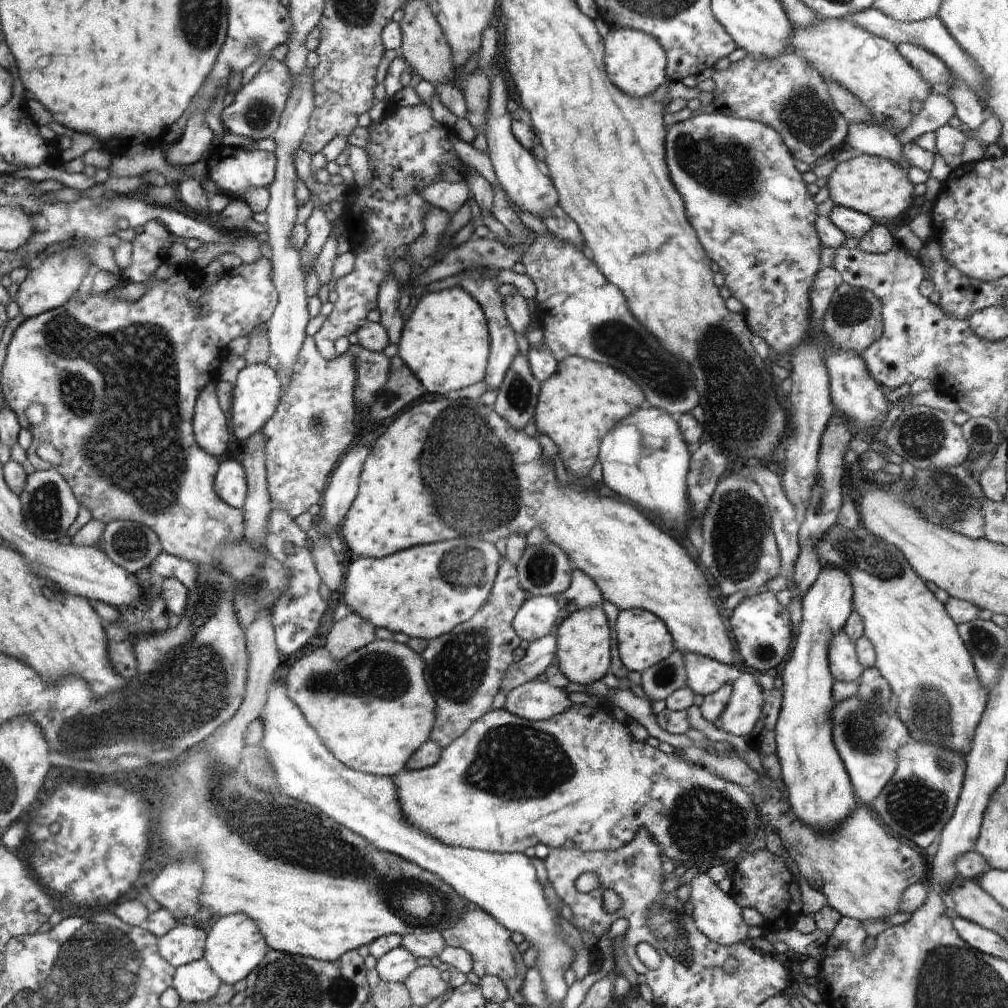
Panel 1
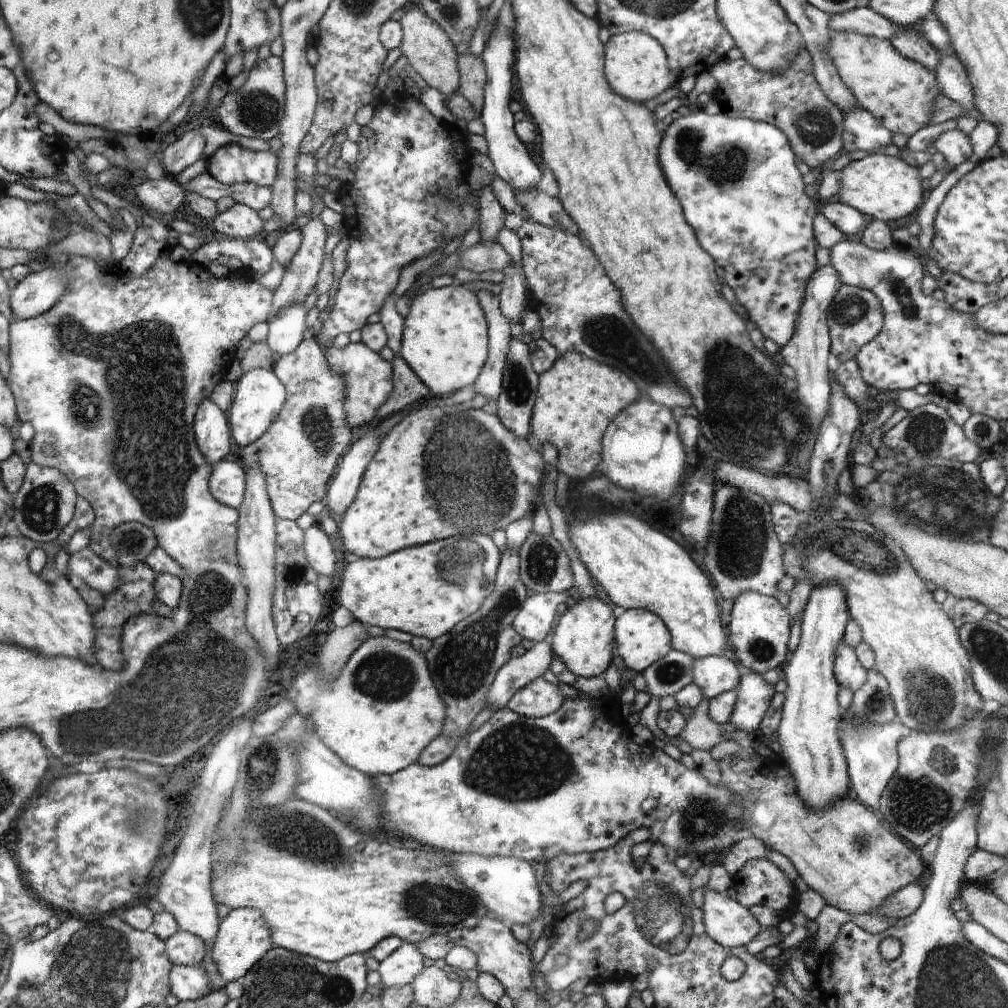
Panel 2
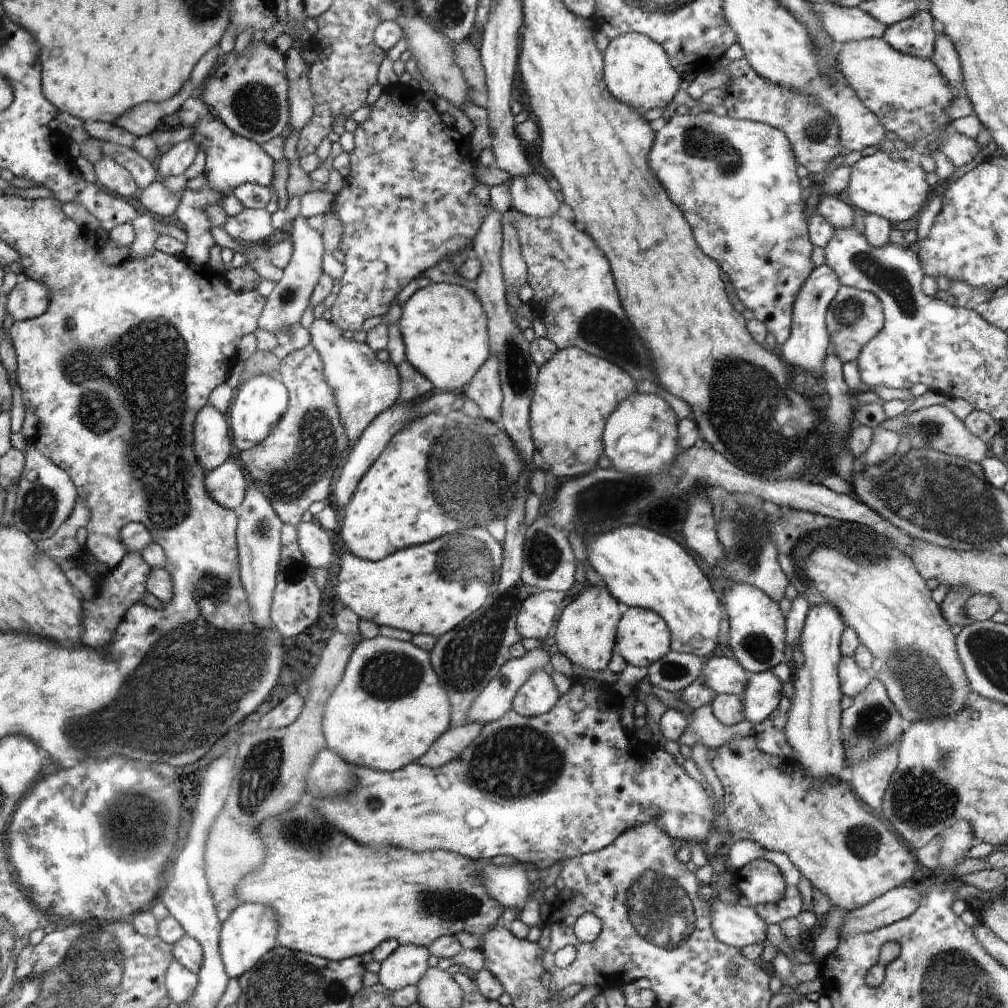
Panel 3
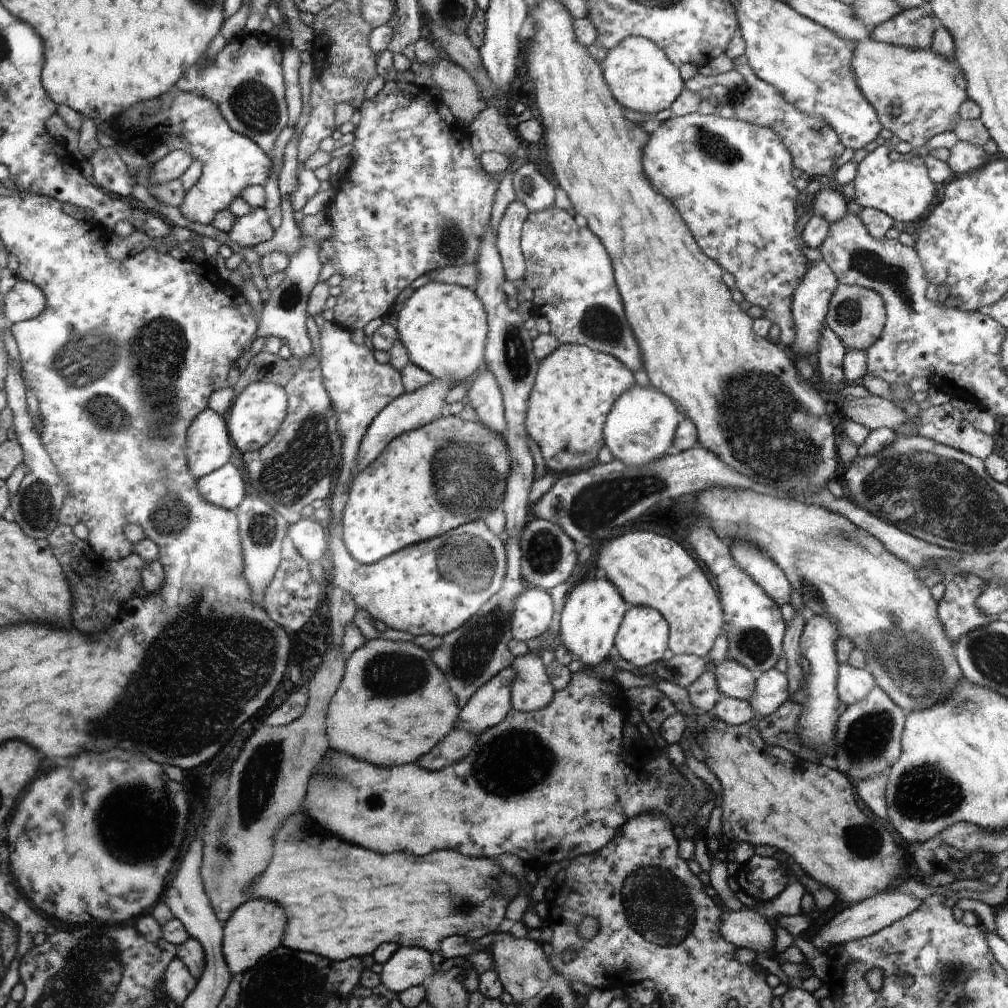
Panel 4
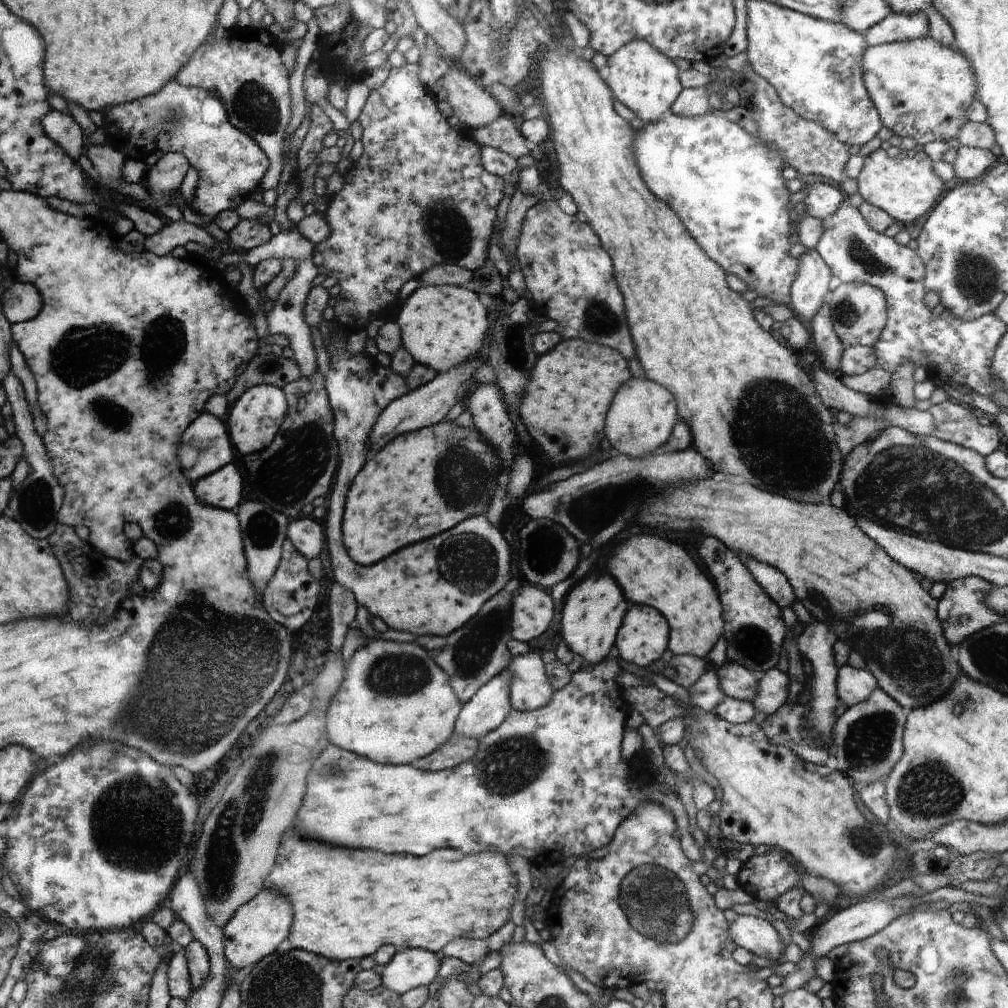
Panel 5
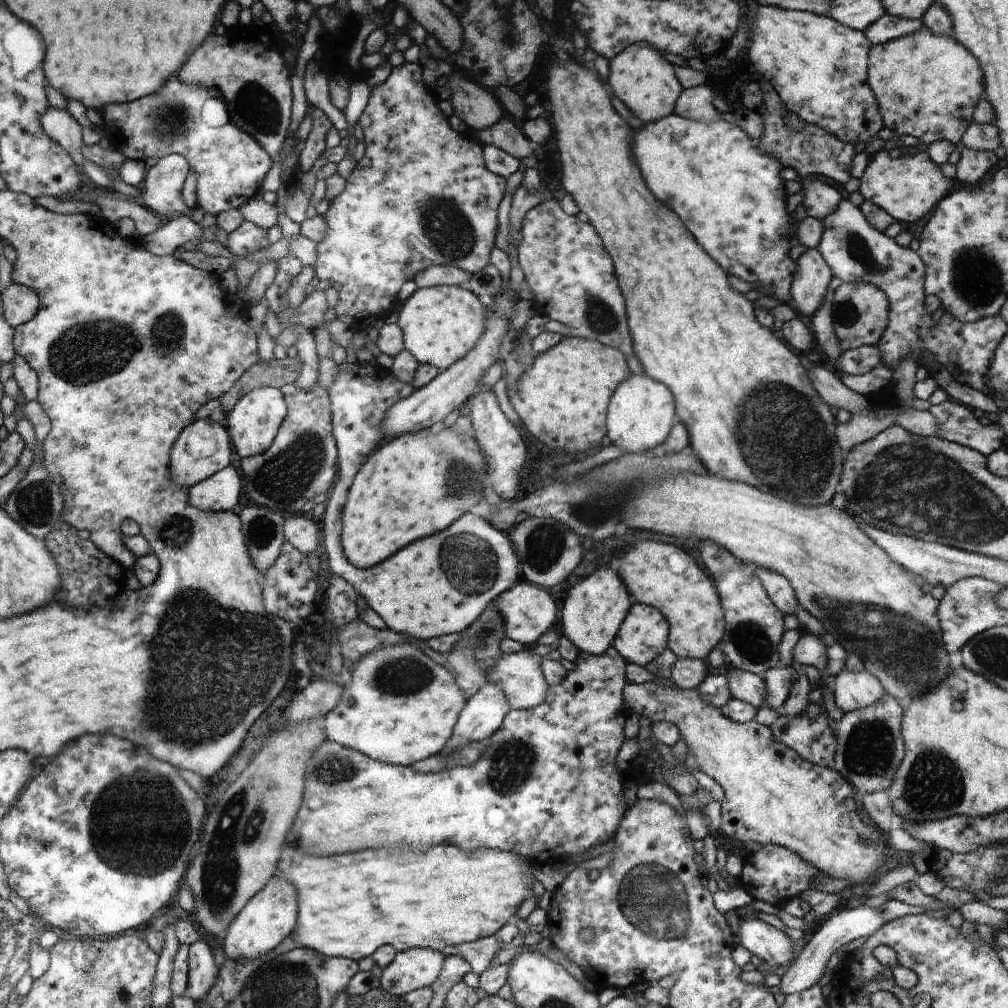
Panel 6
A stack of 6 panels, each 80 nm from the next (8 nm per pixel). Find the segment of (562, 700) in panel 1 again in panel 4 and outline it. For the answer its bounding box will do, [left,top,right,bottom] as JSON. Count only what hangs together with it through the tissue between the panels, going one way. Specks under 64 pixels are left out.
[511,652,555,713]

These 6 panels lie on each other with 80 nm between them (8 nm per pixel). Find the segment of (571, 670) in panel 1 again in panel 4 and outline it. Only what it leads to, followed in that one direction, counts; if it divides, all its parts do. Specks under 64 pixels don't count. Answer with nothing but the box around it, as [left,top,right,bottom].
[558,577,632,667]

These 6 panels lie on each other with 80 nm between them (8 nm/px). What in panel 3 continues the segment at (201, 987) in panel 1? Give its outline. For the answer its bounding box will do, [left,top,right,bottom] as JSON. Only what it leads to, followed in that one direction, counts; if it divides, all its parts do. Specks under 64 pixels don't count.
[165,959,198,1006]

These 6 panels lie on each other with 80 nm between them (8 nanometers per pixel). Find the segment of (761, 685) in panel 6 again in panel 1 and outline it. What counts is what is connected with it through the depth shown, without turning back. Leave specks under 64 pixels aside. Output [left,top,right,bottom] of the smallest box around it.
[685,653,742,696]

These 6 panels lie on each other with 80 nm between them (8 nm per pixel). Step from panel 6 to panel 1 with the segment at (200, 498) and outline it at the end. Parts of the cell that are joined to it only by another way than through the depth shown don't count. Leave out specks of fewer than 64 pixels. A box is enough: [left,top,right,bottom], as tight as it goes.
[214,460,248,509]

